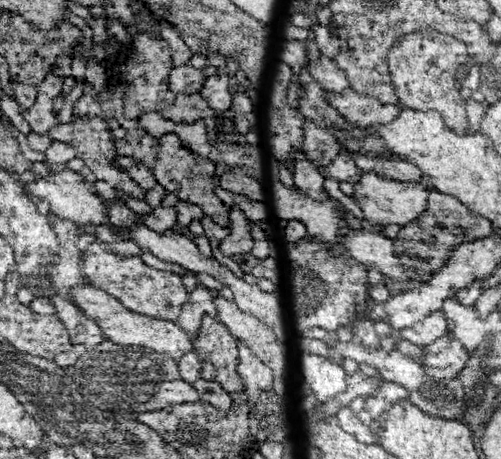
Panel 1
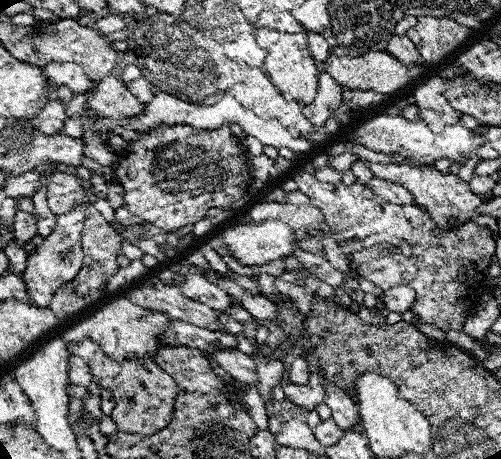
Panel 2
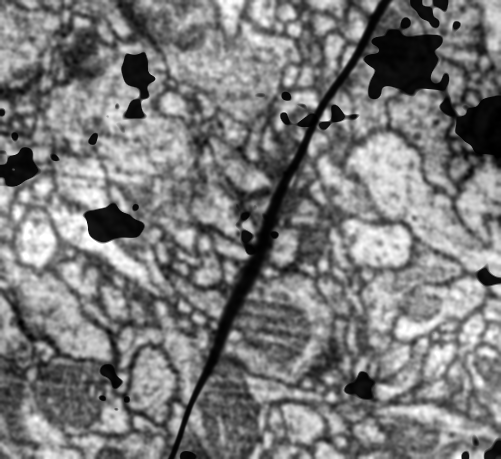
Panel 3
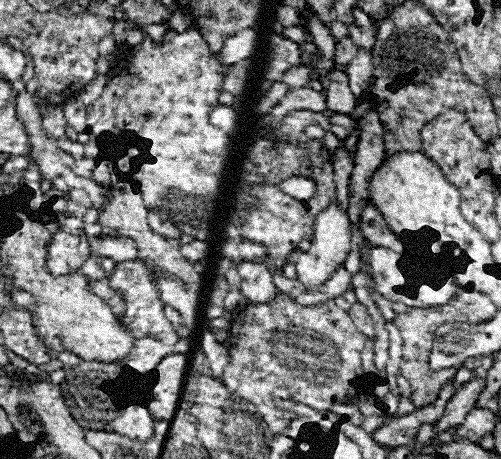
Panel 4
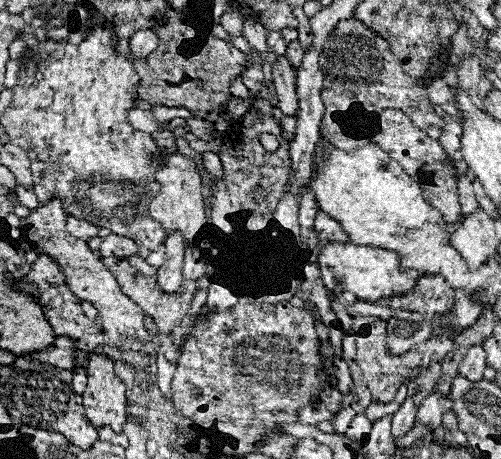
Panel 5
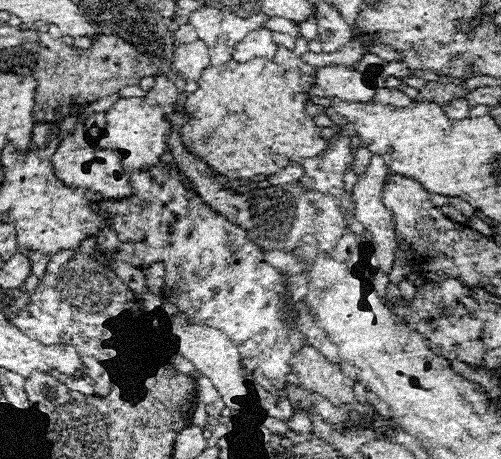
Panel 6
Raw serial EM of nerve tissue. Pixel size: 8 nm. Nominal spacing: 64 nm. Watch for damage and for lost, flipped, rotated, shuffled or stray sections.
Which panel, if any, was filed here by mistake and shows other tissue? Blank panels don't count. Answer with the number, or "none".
6

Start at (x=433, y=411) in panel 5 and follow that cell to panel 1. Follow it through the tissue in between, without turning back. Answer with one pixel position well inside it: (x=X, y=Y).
(x=444, y=360)

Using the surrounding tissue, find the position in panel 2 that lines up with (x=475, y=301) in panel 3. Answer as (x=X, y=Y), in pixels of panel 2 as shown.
(x=27, y=285)

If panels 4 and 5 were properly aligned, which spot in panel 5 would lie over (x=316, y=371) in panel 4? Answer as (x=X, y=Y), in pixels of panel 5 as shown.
(x=276, y=377)

